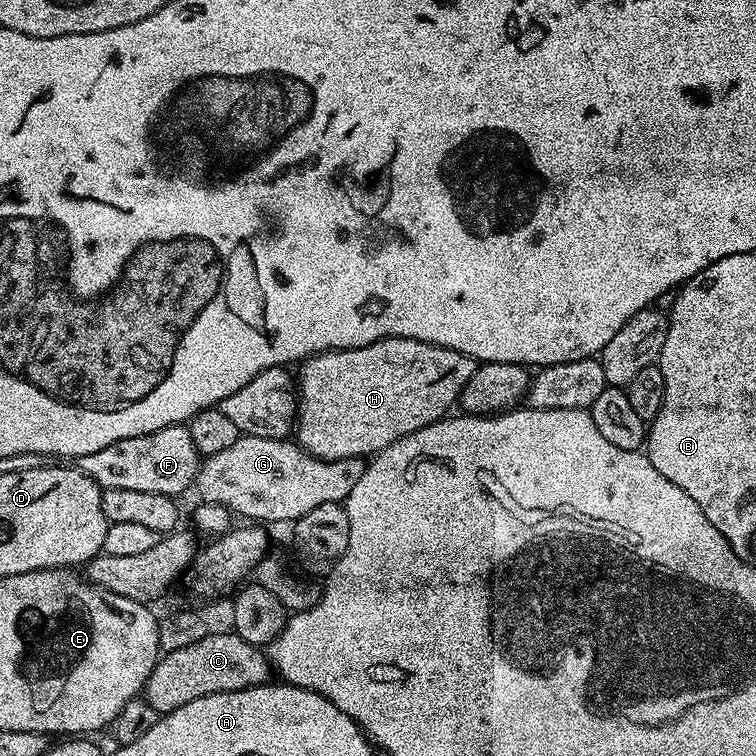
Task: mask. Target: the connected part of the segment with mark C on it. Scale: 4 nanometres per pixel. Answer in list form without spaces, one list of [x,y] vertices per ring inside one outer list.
[[[213,631],[202,638],[202,642],[193,642],[190,646],[182,646],[182,650],[161,655],[142,693],[157,714],[178,710],[186,706],[186,702],[194,702],[194,698],[206,698],[206,694],[246,690],[269,683],[270,661],[265,649],[246,642],[235,631],[227,631]]]

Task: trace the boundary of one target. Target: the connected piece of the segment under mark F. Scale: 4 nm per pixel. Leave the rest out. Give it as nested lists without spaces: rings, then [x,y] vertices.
[[[171,424],[162,430],[154,430],[154,434],[138,434],[138,438],[122,438],[122,442],[114,442],[110,446],[102,446],[102,450],[94,450],[94,454],[75,457],[75,467],[82,474],[90,477],[102,490],[146,490],[154,494],[166,494],[180,498],[184,491],[191,489],[196,483],[196,471],[200,469],[202,457],[194,446],[194,438],[190,438],[190,430],[184,424]]]

